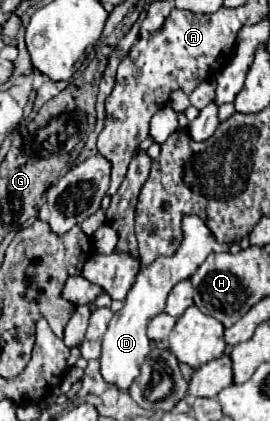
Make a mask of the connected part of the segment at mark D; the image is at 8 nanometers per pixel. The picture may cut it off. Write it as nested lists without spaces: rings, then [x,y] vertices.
[[[183,217],[183,243],[171,257],[157,257],[151,265],[143,269],[143,273],[137,275],[135,285],[131,287],[125,307],[117,311],[109,323],[109,329],[103,337],[103,349],[101,349],[101,375],[105,383],[115,385],[121,391],[129,391],[131,383],[139,377],[139,367],[143,365],[143,359],[151,351],[151,341],[147,339],[147,325],[149,321],[159,315],[165,309],[165,301],[169,291],[175,283],[191,277],[197,267],[211,255],[211,253],[228,252],[229,245],[219,244],[211,231],[205,227],[205,223],[199,217]]]

